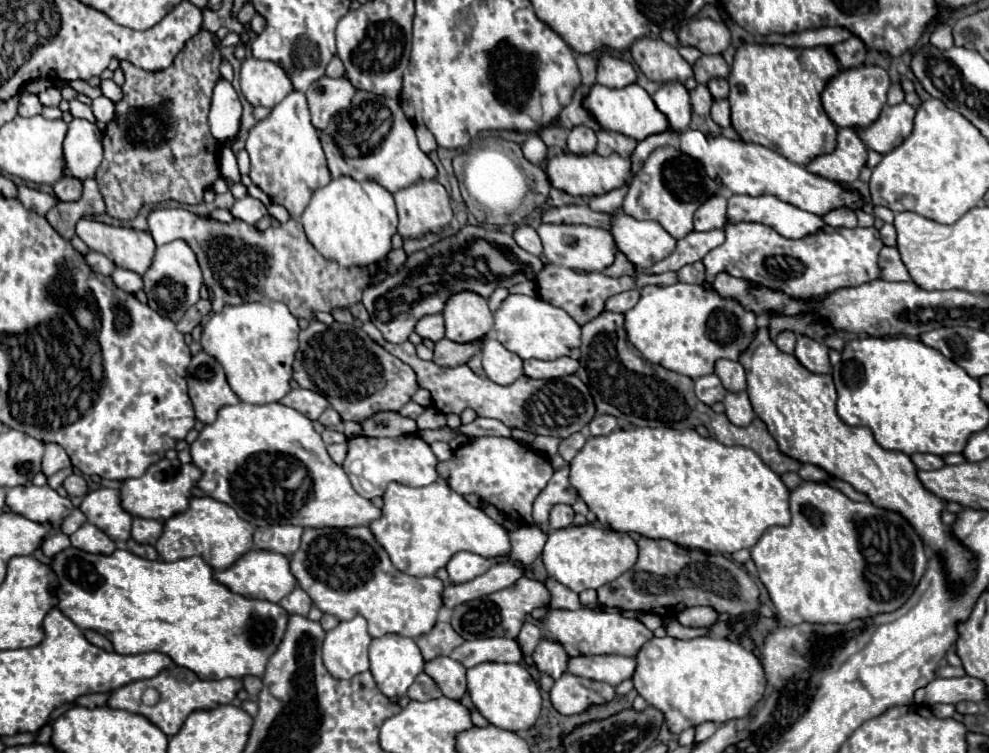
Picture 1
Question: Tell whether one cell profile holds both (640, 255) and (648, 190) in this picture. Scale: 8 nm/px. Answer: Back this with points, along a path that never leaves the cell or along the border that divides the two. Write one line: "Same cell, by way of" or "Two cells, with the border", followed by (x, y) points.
Two cells, with the border (621, 210), (623, 213), (638, 220), (656, 221), (671, 237), (677, 240)

